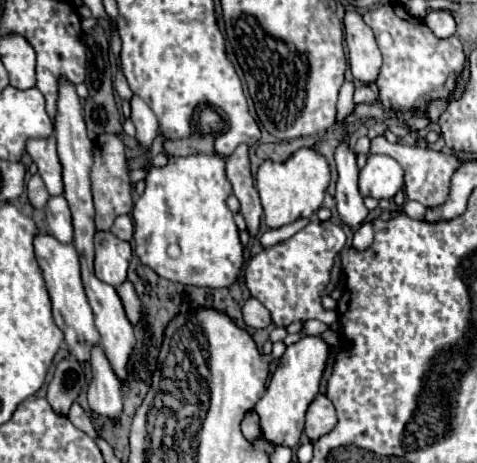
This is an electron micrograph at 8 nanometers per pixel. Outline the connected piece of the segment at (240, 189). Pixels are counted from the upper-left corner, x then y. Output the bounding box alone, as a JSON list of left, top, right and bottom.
[225,144,261,235]

